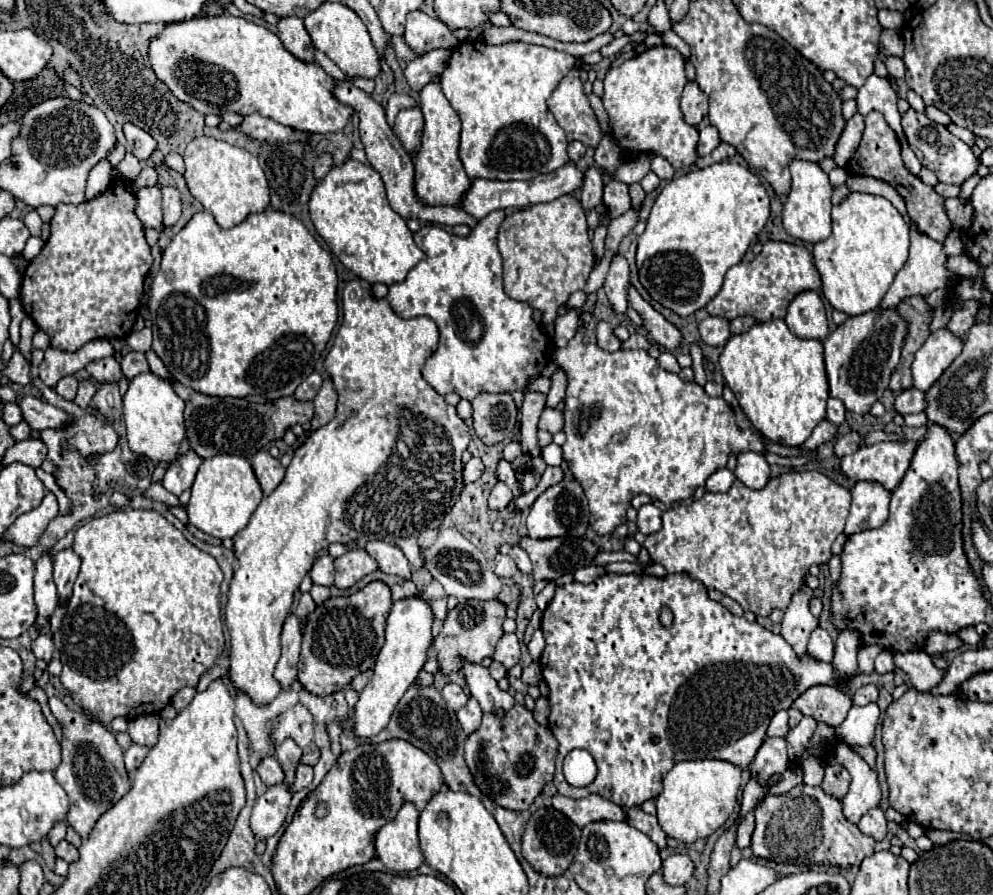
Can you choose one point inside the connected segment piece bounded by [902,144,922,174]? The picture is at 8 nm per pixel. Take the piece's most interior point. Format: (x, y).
(912, 163)

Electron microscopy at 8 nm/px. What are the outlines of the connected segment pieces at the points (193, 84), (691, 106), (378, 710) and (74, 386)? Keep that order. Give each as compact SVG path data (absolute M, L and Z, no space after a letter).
M230 14L192 18L168 24L158 36L150 40L148 58L158 80L166 84L178 100L186 102L200 114L224 114L224 112L236 112L242 116L260 114L278 124L318 134L330 134L342 130L348 118L352 116L352 108L340 104L332 96L334 80L318 64L300 62L282 46L280 38L274 32L244 18L234 18Z
M688 82L682 94L682 114L686 124L698 126L702 122L706 108L708 108L706 96L700 92L700 88L696 88L696 82Z
M404 598L394 602L386 624L386 642L378 652L374 664L374 676L370 684L360 692L360 698L352 712L354 736L372 738L386 728L398 700L406 694L410 684L418 678L426 662L426 650L432 644L432 610L422 598Z
M64 376L64 378L56 384L54 390L56 390L62 398L72 400L72 398L76 396L76 390L78 390L78 380L76 380L74 376Z

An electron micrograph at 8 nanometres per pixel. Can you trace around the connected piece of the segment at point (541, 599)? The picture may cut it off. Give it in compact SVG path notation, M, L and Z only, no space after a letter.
M549 582L539 596L536 596L536 604L538 609L544 611L547 608L554 596L555 588L556 584L554 582Z

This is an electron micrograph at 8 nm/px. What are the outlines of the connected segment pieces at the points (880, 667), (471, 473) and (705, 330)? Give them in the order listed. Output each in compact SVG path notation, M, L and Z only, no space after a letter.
M882 652L876 658L876 672L884 674L884 672L892 672L894 664L892 664L892 654L890 652Z
M472 458L468 464L464 464L464 482L474 482L482 476L484 462L480 458Z
M708 316L700 322L700 336L710 346L724 346L730 338L730 320L724 316Z

